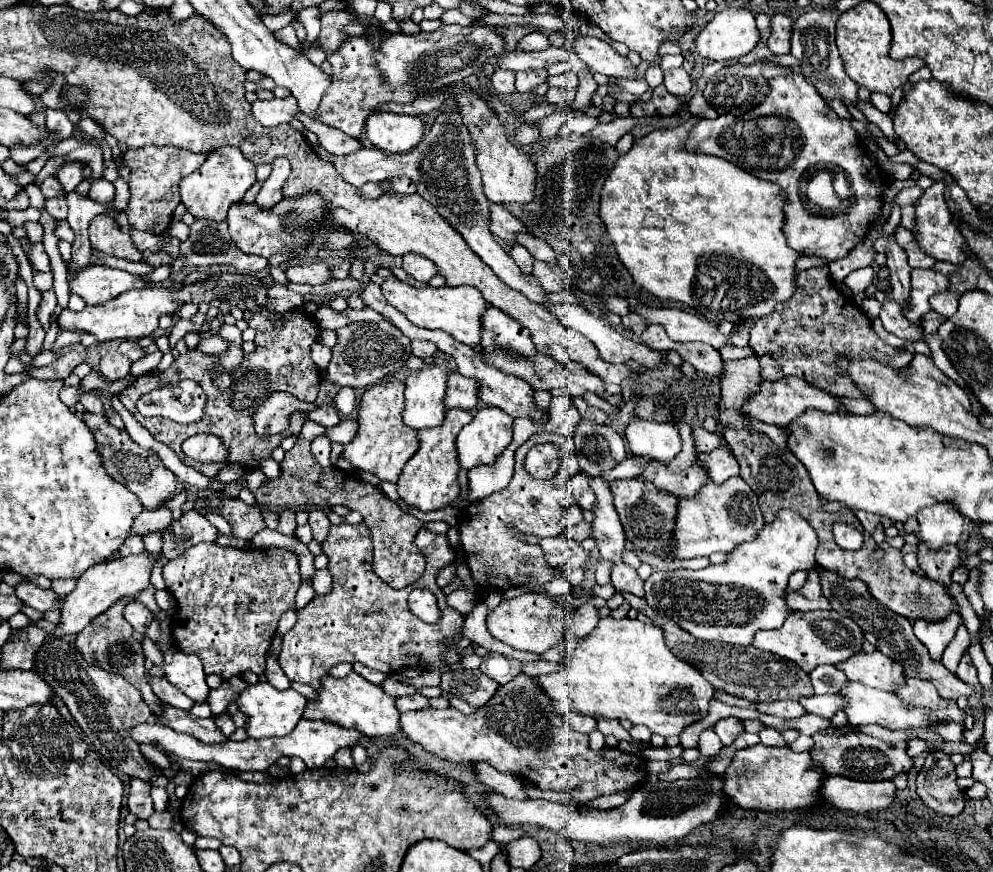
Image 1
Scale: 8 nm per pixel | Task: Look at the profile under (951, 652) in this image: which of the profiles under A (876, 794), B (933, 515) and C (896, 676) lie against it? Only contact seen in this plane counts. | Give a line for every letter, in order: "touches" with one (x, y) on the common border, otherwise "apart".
A: apart
B: apart
C: apart

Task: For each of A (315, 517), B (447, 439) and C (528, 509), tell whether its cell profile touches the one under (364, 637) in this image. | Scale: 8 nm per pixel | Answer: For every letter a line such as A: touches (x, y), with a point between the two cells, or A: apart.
A: touches (327, 535)
B: apart
C: touches (452, 608)

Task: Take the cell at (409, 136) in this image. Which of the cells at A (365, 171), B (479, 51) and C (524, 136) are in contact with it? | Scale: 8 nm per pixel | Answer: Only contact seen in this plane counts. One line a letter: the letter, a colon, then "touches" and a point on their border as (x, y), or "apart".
A: touches (398, 152)
B: touches (366, 120)
C: apart

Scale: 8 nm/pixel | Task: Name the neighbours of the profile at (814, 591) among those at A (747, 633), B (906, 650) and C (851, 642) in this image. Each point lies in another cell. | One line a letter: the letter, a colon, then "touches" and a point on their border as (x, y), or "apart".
A: touches (786, 601)
B: touches (822, 590)
C: touches (811, 610)

